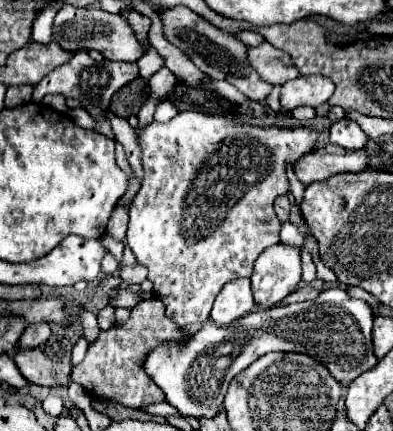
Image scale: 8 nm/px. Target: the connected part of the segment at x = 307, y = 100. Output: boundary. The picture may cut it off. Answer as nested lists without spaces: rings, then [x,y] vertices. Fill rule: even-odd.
[[[304,75],[304,77],[296,77],[282,85],[280,105],[286,111],[292,111],[300,105],[318,107],[326,103],[332,93],[334,93],[332,79],[324,75]]]

